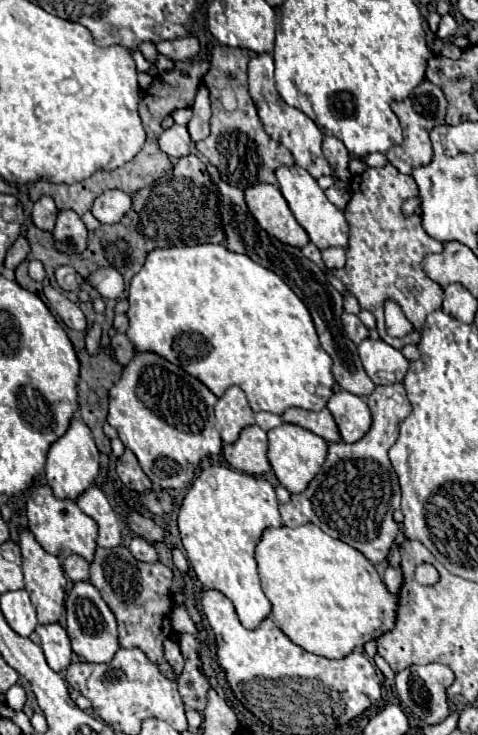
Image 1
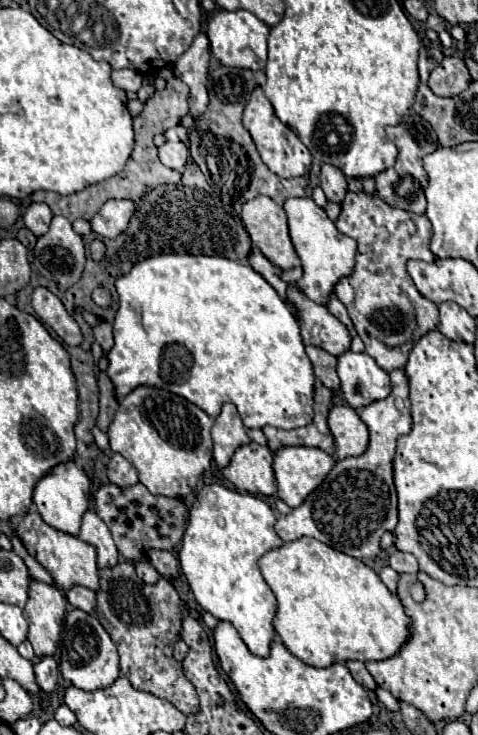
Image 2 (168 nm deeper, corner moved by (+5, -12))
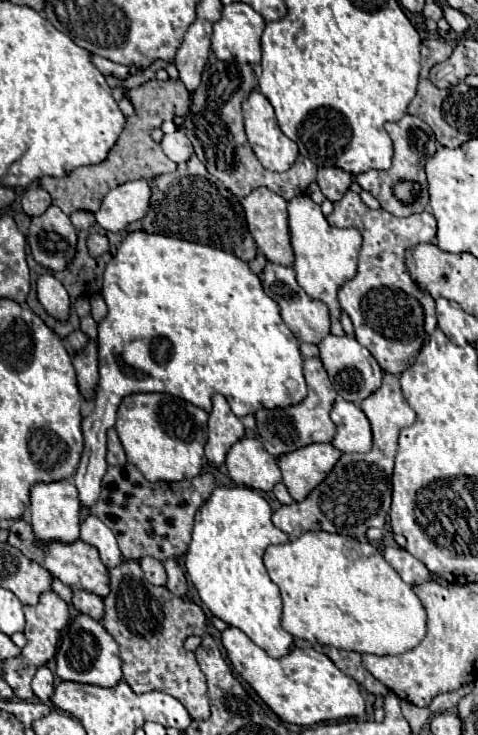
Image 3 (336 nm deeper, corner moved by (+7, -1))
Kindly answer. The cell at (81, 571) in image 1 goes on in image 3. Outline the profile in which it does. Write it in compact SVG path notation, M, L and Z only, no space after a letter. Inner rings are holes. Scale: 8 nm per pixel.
M75 589L73 591L73 605L77 611L101 621L103 617L103 599L95 593L83 591L83 589Z

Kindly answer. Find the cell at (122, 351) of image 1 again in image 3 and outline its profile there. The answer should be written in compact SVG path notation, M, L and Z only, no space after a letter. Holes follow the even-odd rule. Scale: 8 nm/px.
M88 315L80 319L80 329L88 336L95 339L95 341L97 341L98 336L97 328L98 328L97 323L94 321L91 315Z

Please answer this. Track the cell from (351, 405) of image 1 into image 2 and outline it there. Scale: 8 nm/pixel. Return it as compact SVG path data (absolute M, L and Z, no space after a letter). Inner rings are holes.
M337 404L329 412L329 428L335 436L335 458L361 456L369 444L369 430L357 410L347 404Z

